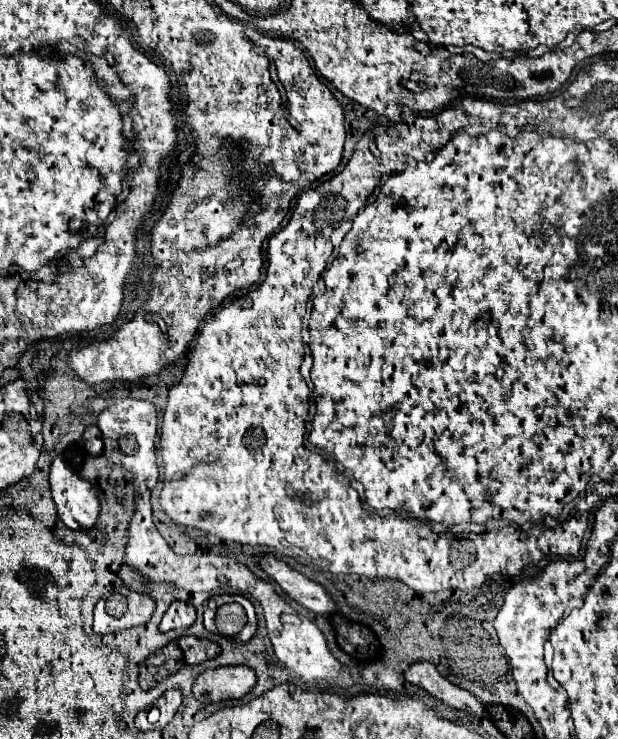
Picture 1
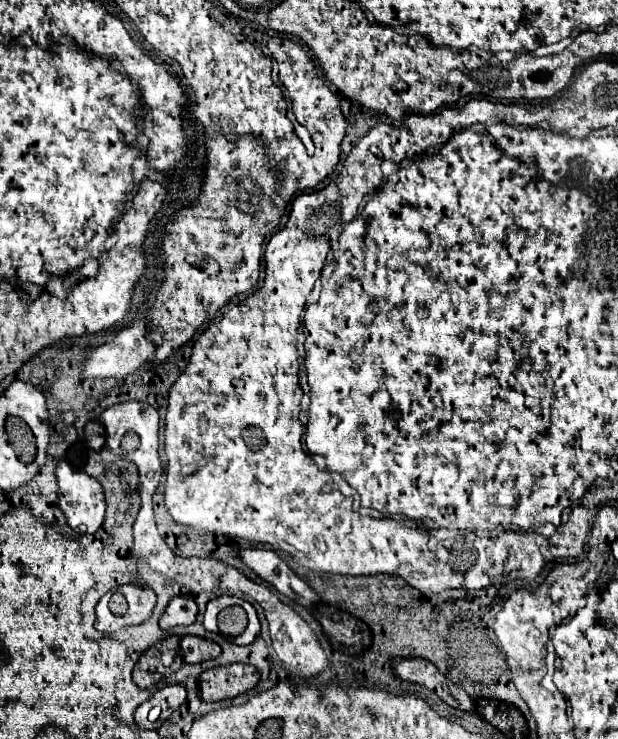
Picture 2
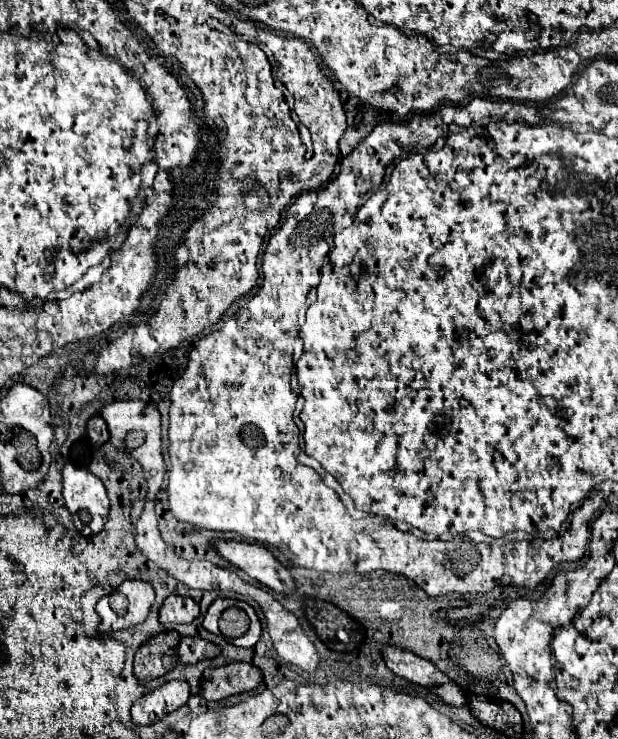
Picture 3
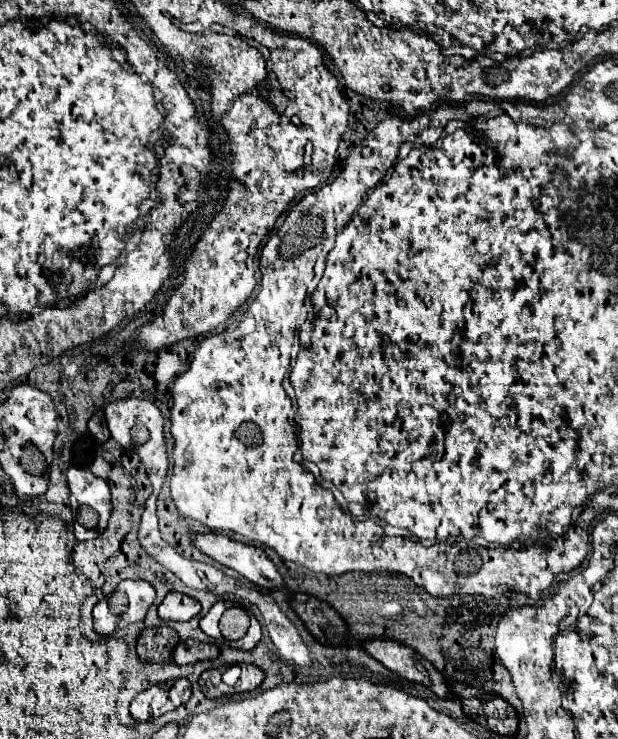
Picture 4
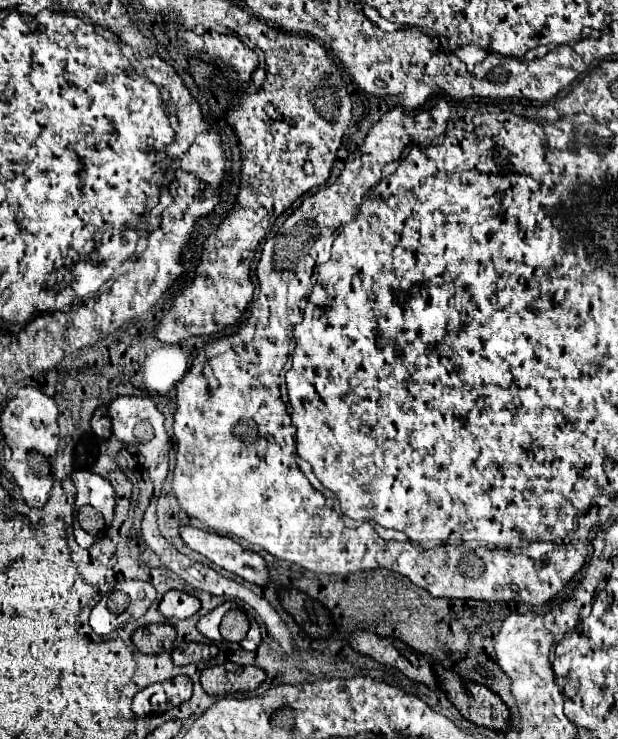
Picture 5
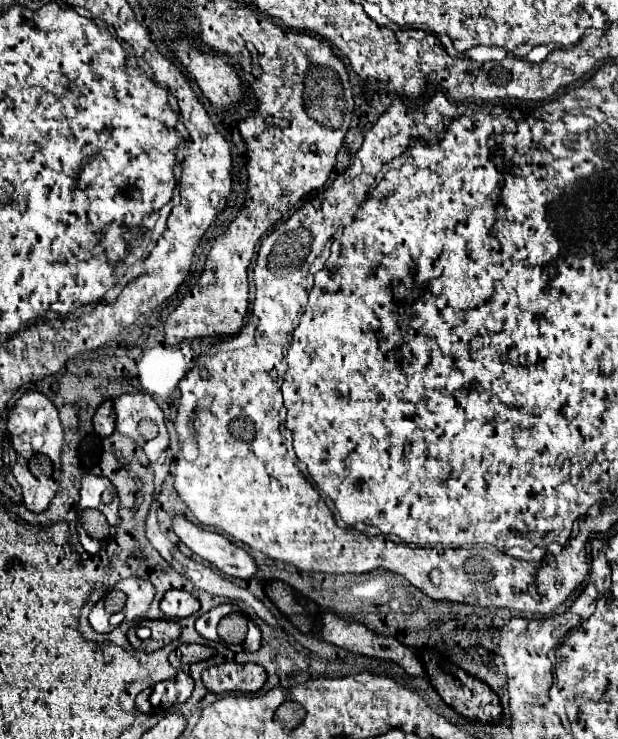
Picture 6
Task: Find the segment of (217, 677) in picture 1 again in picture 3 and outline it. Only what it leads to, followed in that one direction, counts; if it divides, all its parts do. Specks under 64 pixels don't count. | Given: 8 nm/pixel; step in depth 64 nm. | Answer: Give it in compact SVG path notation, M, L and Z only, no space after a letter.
M234 662L220 668L206 668L202 674L202 696L206 700L224 700L234 694L254 690L260 682L260 668L246 662Z

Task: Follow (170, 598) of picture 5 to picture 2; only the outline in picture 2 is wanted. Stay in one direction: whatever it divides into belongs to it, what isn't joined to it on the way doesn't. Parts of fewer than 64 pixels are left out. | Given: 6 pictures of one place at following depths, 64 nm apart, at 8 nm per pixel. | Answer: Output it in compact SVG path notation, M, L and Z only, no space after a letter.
M172 598L166 612L160 618L160 628L170 630L174 626L190 626L196 620L198 606L190 598Z

